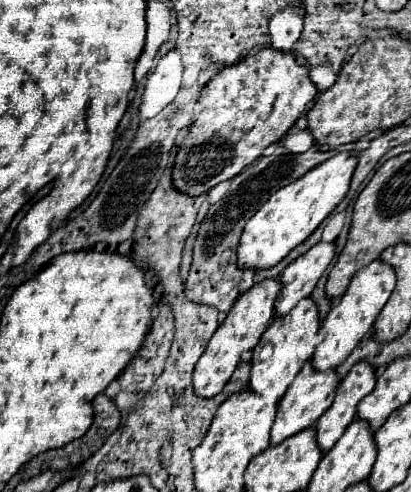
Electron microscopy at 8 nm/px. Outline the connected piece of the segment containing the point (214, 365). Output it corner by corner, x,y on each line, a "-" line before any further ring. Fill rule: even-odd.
265,279
265,281
257,283
257,285
253,285
247,293
243,293
235,301
235,305
231,307
227,319
219,325
219,329
211,337
205,353
201,355
199,363
195,365
195,373
193,373
195,395
199,395
203,399
211,399
217,393
221,393
221,389
225,387
225,383
233,375
235,367
239,365
241,353
251,351
259,343
265,327
273,319
273,305
275,305
275,299
277,299
279,291
281,291
279,279

